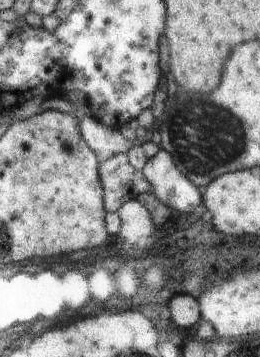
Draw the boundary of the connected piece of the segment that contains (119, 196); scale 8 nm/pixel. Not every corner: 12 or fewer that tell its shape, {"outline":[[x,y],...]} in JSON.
{"outline":[[127,153],[99,164],[108,213],[151,184]]}

